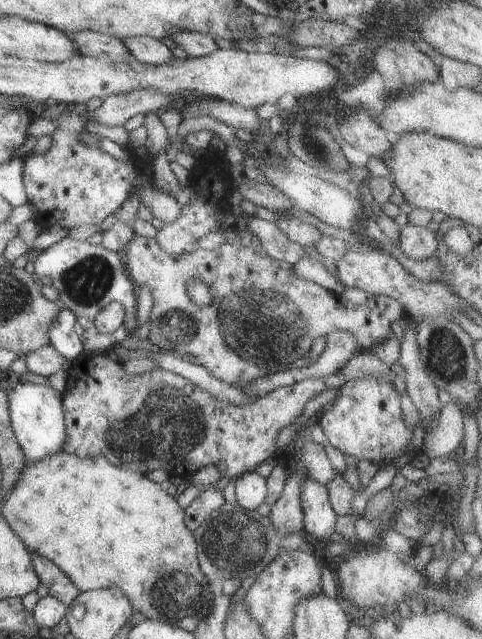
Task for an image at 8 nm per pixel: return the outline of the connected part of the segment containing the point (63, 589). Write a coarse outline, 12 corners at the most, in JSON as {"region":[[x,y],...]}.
{"region":[[27,549],[39,582],[66,606],[77,587],[54,563]]}

